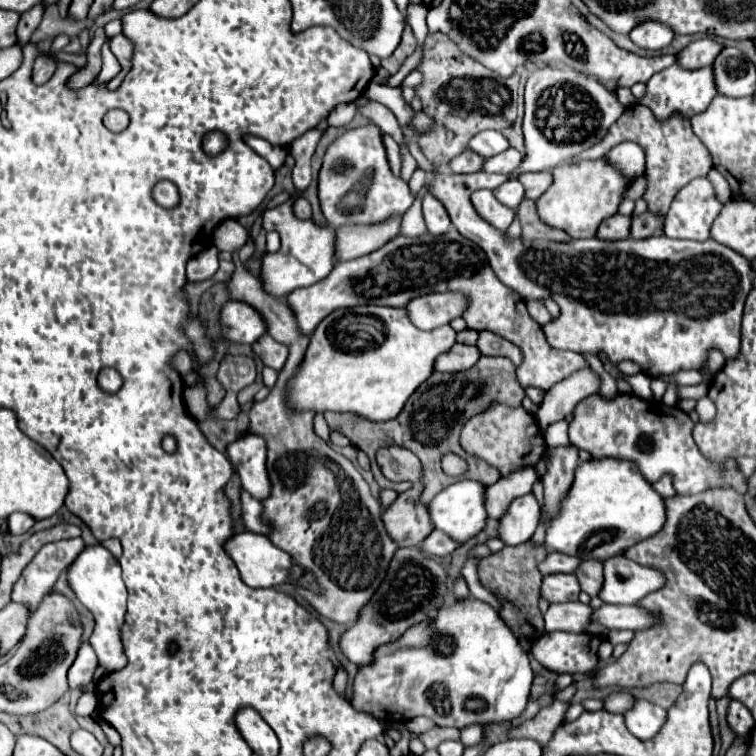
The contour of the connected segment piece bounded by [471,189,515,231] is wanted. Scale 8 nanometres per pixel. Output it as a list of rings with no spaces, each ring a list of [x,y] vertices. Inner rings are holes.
[[[479,189],[471,195],[471,203],[475,207],[475,211],[489,223],[493,225],[495,229],[499,231],[507,231],[507,227],[511,225],[513,217],[515,217],[515,211],[501,205],[493,193],[489,189]]]

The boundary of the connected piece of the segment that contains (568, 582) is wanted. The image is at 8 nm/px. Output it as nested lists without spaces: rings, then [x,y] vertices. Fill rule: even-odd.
[[[555,573],[555,575],[545,575],[543,585],[541,585],[541,597],[547,603],[565,603],[565,601],[577,601],[579,595],[579,583],[575,575],[565,575],[565,573]]]

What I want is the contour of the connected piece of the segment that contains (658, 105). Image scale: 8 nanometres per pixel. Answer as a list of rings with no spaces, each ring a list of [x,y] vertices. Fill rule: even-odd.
[[[671,65],[669,69],[663,69],[663,71],[655,73],[655,77],[651,77],[651,81],[647,81],[647,91],[645,91],[643,99],[633,97],[633,93],[629,89],[619,89],[617,91],[617,97],[619,97],[623,107],[625,105],[641,105],[641,103],[645,103],[653,111],[657,121],[667,121],[675,113],[689,119],[689,117],[705,111],[715,95],[717,95],[717,89],[715,89],[715,83],[713,83],[711,67],[685,71],[679,65]]]

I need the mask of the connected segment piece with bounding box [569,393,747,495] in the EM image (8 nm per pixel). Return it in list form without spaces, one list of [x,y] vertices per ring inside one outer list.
[[[599,393],[587,397],[575,407],[573,419],[569,423],[569,439],[579,449],[591,453],[593,459],[621,459],[631,461],[635,469],[649,481],[655,483],[663,475],[671,475],[675,479],[675,491],[679,495],[701,493],[709,487],[729,485],[739,493],[747,491],[745,477],[739,473],[733,461],[727,465],[709,463],[697,449],[691,437],[693,421],[687,413],[677,407],[667,407],[653,401],[645,401],[635,397],[633,393],[619,393],[615,399],[605,399]]]

